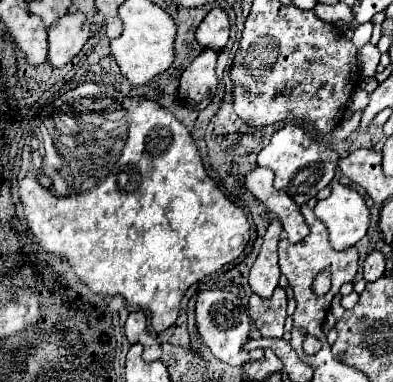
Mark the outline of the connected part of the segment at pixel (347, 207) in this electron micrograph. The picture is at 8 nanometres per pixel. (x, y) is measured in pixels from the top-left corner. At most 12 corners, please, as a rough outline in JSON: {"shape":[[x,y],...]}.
{"shape":[[333,182],[313,212],[327,226],[335,250],[367,234],[365,198]]}

